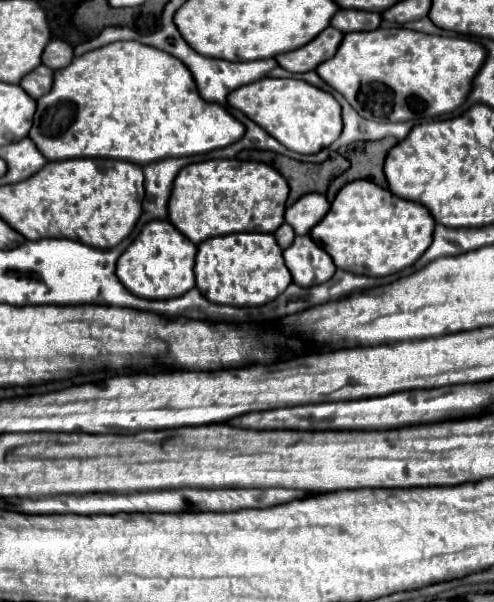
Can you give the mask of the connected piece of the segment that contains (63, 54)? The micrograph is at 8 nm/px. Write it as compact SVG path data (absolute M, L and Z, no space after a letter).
M51 40L51 42L45 46L45 52L43 52L43 56L41 56L41 62L43 62L47 68L53 68L53 70L65 68L71 60L73 60L73 50L71 50L71 46L65 44L63 40Z

